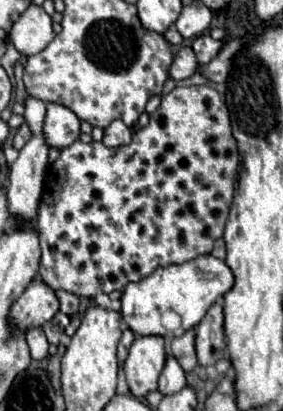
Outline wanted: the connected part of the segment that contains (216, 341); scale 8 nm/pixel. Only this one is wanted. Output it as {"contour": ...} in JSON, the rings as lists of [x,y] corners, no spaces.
{"contour":[[[211,305],[203,321],[195,327],[195,347],[201,365],[213,365],[225,357],[225,333],[223,333],[223,307]]]}

